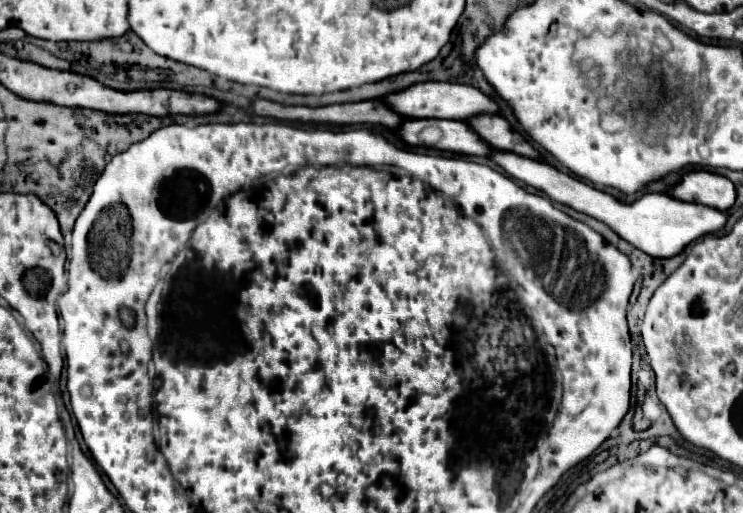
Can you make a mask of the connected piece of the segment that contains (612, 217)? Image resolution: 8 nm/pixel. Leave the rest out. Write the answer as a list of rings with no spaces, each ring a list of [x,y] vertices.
[[[494,149],[490,153],[490,159],[500,165],[508,175],[512,175],[514,179],[532,185],[540,191],[544,191],[550,199],[568,205],[576,211],[582,211],[602,223],[606,223],[612,231],[616,231],[622,239],[626,239],[630,245],[634,245],[636,249],[652,255],[652,257],[672,257],[678,255],[686,245],[690,245],[692,241],[700,239],[702,235],[710,235],[716,233],[724,227],[726,223],[726,213],[716,211],[712,207],[704,207],[700,203],[688,203],[688,201],[680,201],[672,195],[660,195],[660,193],[646,193],[640,199],[636,199],[634,203],[620,203],[616,201],[612,195],[602,193],[598,189],[594,189],[592,185],[574,179],[566,173],[556,171],[554,167],[540,163],[536,159],[530,157],[522,157],[510,151],[498,151]]]

